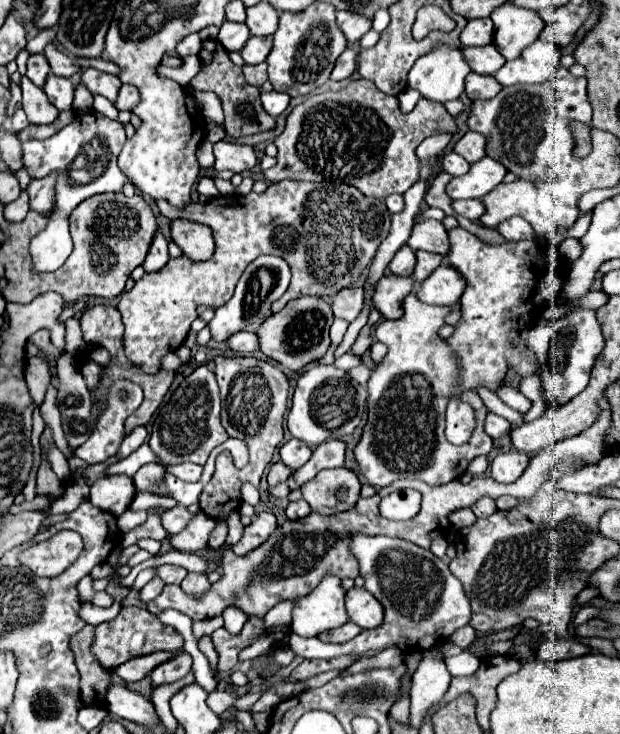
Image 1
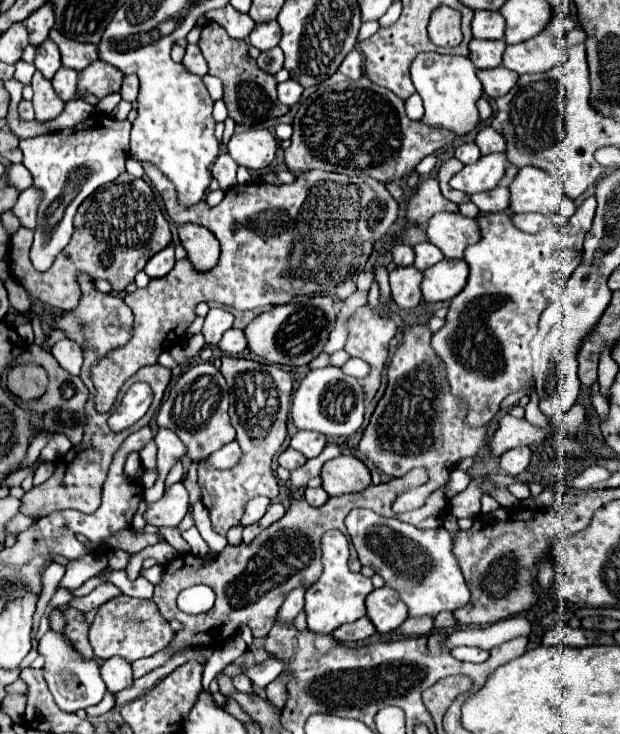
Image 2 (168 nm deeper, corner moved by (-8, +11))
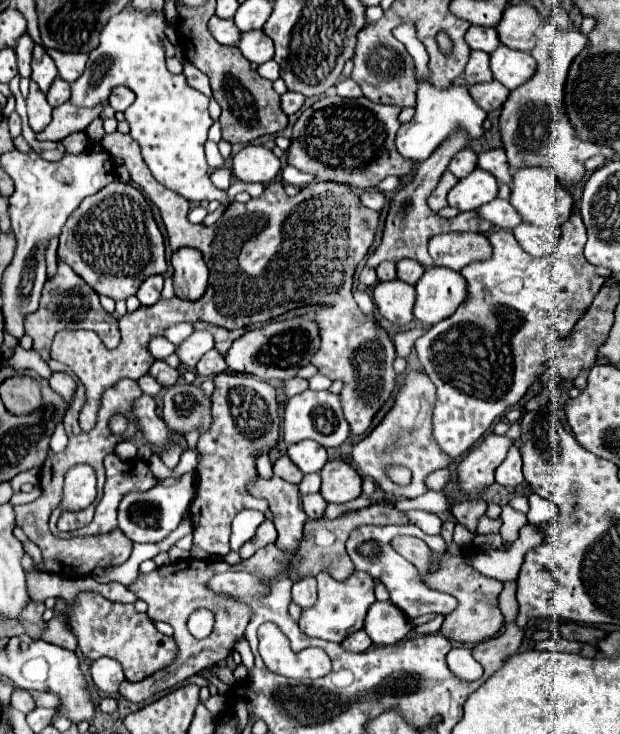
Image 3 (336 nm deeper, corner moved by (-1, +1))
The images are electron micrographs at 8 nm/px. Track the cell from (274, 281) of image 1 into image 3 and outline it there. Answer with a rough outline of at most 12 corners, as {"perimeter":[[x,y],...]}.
{"perimeter":[[206,329],[194,331],[176,347],[180,361],[194,369],[200,357],[214,349]]}

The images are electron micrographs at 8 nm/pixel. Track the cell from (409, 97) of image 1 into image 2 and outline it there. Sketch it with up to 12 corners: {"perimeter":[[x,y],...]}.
{"perimeter":[[417,93],[405,101],[405,113],[413,121],[423,117],[423,101]]}

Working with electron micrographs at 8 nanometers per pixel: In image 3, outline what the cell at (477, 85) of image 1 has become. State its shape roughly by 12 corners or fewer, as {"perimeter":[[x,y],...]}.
{"perimeter":[[500,81],[470,87],[472,99],[494,111],[508,99],[510,89]]}

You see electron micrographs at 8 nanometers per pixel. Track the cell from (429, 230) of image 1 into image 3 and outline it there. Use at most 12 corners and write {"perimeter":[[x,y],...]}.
{"perimeter":[[482,233],[428,241],[436,267],[454,271],[492,255]]}

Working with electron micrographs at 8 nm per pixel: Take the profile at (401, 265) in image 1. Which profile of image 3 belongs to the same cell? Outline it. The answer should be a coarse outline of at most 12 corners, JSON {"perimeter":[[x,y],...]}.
{"perimeter":[[384,261],[376,267],[380,281],[396,279],[396,263]]}

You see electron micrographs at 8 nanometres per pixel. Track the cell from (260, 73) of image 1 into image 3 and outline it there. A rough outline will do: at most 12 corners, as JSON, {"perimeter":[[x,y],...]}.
{"perimeter":[[266,61],[256,69],[262,77],[276,81],[278,65],[276,61]]}

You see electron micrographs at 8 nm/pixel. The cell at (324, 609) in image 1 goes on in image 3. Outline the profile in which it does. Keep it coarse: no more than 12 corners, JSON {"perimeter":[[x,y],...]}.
{"perimeter":[[318,573],[318,601],[298,625],[310,637],[342,643],[364,627],[374,581]]}

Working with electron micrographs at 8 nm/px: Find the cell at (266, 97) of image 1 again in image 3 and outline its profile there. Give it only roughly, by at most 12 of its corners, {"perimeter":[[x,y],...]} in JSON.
{"perimeter":[[284,93],[280,107],[286,115],[296,113],[304,95]]}

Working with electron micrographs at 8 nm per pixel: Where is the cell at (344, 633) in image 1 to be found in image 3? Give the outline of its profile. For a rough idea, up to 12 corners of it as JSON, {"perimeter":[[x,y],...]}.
{"perimeter":[[362,629],[342,641],[352,653],[362,653],[372,645]]}

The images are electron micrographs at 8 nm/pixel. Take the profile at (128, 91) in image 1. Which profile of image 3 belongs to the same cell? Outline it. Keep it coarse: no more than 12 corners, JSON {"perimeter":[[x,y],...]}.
{"perimeter":[[114,87],[108,103],[114,111],[126,111],[134,103],[128,87]]}

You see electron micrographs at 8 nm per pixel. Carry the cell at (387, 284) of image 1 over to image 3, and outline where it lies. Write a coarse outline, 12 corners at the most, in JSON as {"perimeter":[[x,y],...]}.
{"perimeter":[[394,279],[378,283],[374,303],[382,317],[408,325],[414,287]]}

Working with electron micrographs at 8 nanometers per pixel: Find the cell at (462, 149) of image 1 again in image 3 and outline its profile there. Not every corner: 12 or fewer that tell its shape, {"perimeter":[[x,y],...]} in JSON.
{"perimeter":[[502,149],[478,153],[478,167],[498,183],[512,183],[510,165]]}

